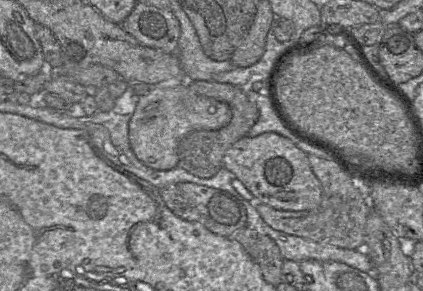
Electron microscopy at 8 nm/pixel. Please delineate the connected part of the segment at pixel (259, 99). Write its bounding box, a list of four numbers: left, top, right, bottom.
[241,84,328,160]

